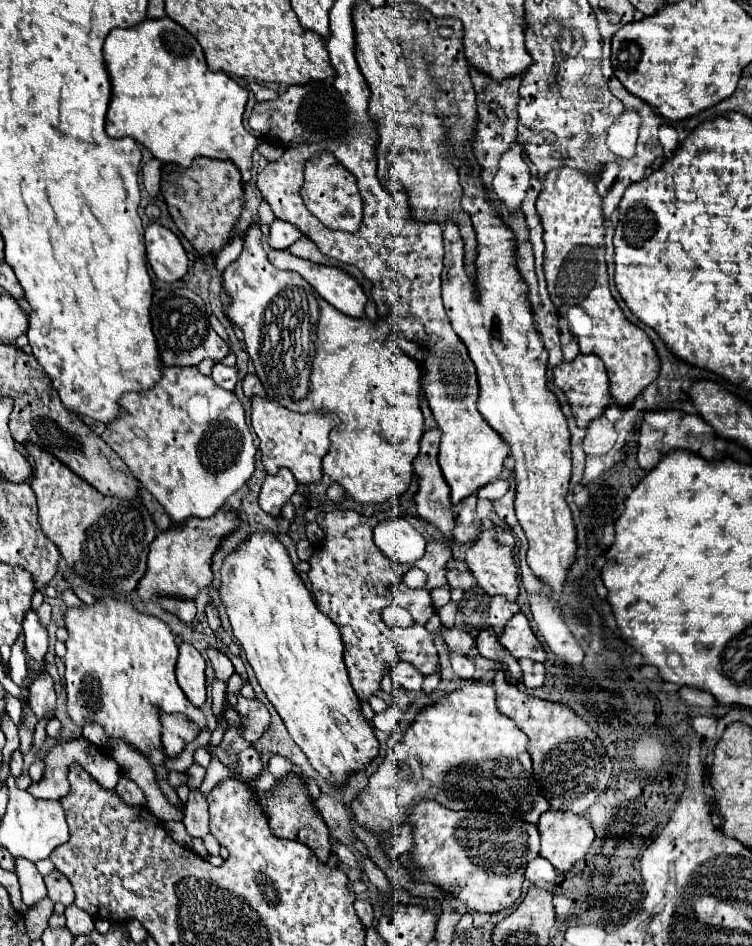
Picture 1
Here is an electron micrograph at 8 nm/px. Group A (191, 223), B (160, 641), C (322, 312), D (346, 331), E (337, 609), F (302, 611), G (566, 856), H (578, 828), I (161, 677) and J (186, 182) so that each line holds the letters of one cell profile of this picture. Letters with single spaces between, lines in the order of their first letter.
A J
B I
C D
E
F
G H

